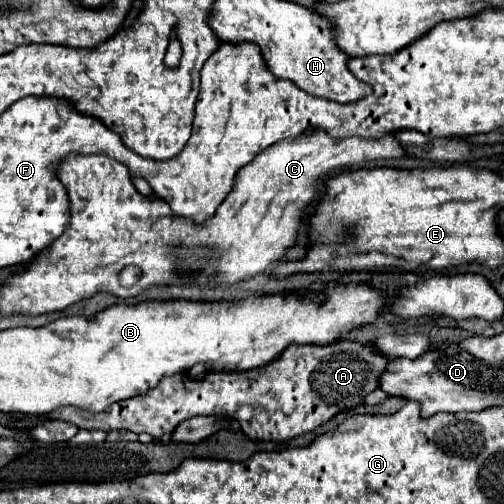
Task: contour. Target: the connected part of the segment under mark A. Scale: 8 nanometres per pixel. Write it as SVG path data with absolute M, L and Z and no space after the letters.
M335 341L329 345L289 345L269 365L241 371L221 373L207 371L201 379L177 373L161 377L157 387L149 393L129 397L129 401L117 401L101 413L85 413L83 409L61 407L43 419L67 421L79 429L101 429L105 433L113 429L127 429L133 433L149 433L161 437L173 433L173 429L195 415L223 415L239 421L243 433L251 439L287 441L295 435L313 431L329 421L333 415L357 407L363 397L379 387L379 377L389 363L371 345L355 341Z

